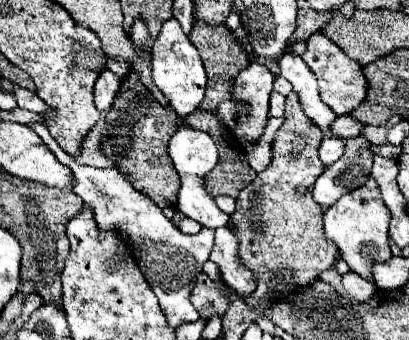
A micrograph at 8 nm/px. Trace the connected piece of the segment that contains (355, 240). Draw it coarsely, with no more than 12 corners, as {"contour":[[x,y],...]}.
{"contour":[[375,180],[325,212],[325,236],[351,272],[391,258]]}

